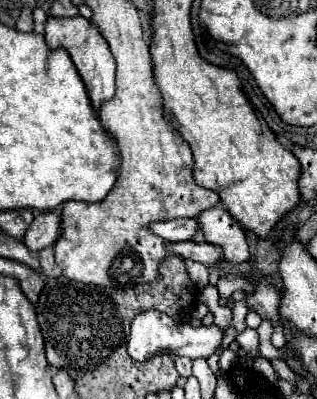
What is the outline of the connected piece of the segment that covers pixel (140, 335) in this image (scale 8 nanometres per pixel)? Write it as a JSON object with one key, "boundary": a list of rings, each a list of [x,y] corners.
{"boundary":[[[147,310],[141,312],[133,318],[131,322],[131,334],[129,334],[129,356],[145,362],[151,356],[161,354],[171,354],[171,356],[187,356],[187,358],[209,358],[221,344],[223,332],[211,324],[211,326],[191,326],[187,322],[175,322],[171,316],[157,312],[157,310]]]}

